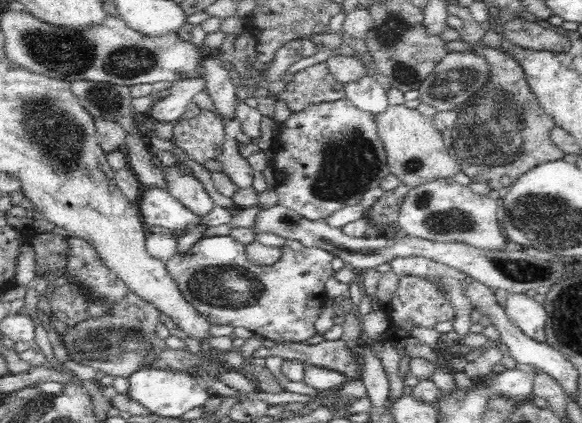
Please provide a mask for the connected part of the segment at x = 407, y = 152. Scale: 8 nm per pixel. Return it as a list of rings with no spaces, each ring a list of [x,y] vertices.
[[[389,105],[387,111],[375,115],[379,138],[385,145],[387,164],[403,185],[410,189],[419,187],[427,181],[437,181],[443,177],[455,177],[462,171],[455,159],[448,153],[442,134],[432,125],[432,119],[417,109],[403,105]]]

